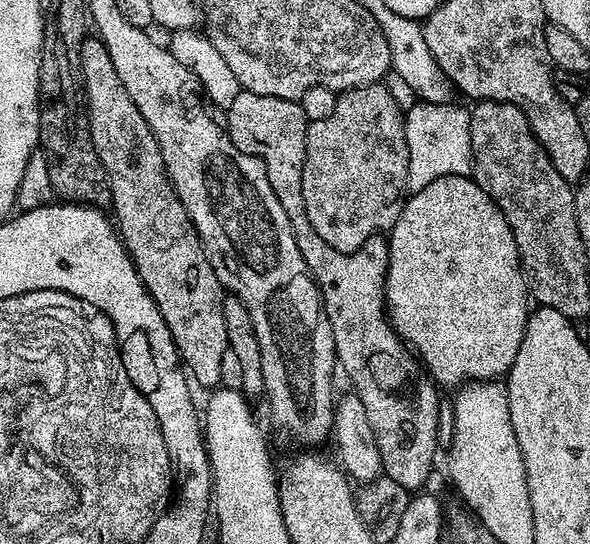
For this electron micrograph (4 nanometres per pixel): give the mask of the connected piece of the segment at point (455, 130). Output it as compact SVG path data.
M417 101L416 106L407 107L404 115L406 148L408 149L408 189L415 192L434 184L442 176L469 176L472 174L472 141L470 140L470 113L452 102L430 104Z

